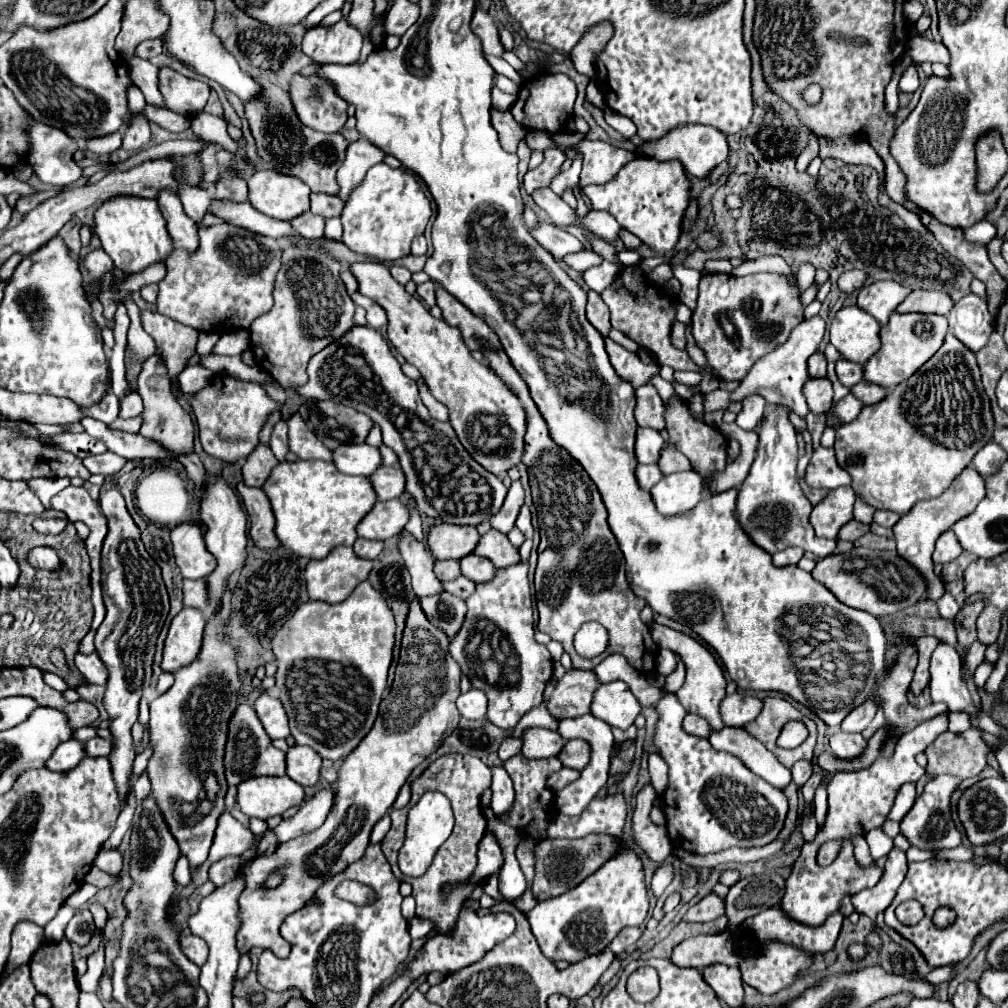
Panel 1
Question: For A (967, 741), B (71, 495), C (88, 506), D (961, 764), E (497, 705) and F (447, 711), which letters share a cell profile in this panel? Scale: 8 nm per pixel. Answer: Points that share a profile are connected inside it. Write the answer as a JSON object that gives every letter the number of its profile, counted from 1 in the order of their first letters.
{"A":1,"B":2,"C":2,"D":1,"E":3,"F":4}

